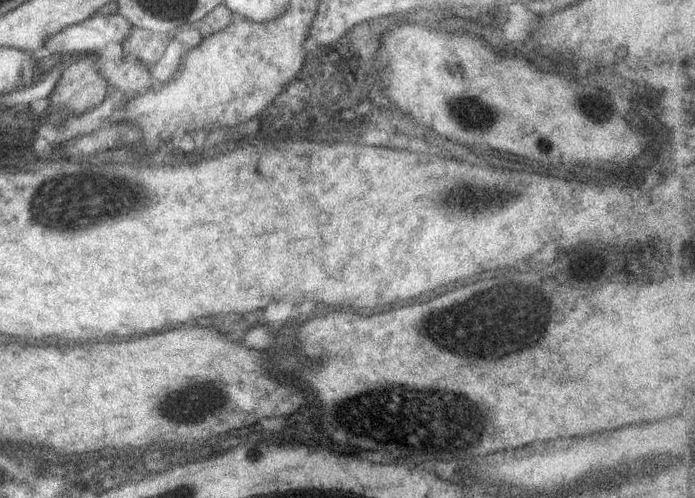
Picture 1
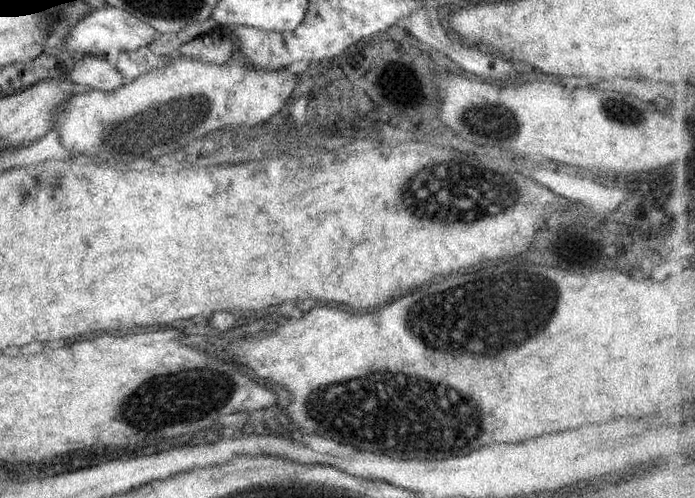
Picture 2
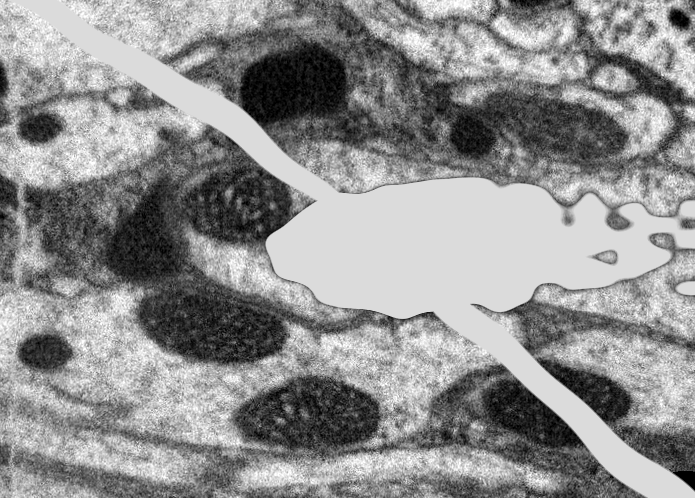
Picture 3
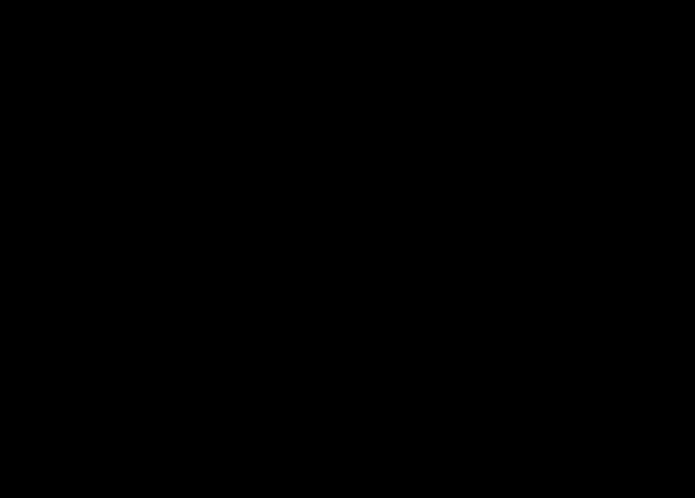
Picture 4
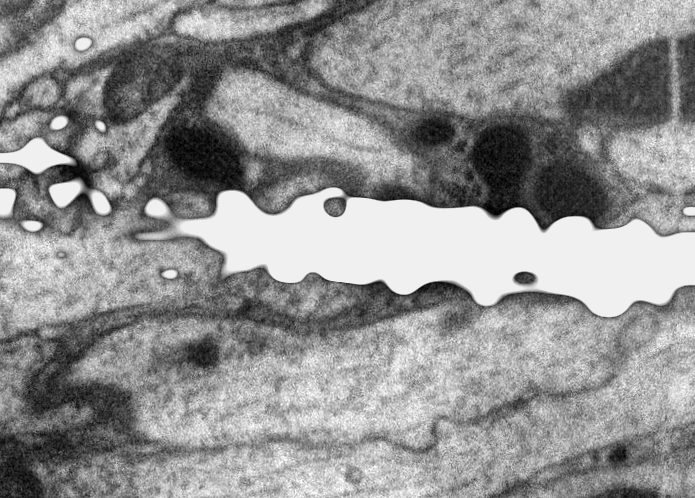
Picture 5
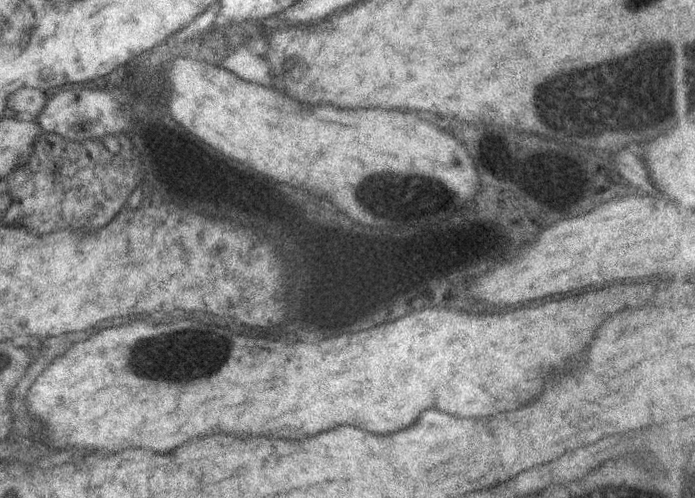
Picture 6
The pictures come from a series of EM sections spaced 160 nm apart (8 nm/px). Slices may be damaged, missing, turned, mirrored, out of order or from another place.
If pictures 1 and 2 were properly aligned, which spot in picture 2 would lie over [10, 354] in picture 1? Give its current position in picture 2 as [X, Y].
[5, 359]

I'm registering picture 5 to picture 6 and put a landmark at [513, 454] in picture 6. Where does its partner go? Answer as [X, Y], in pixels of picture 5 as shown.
[508, 458]

